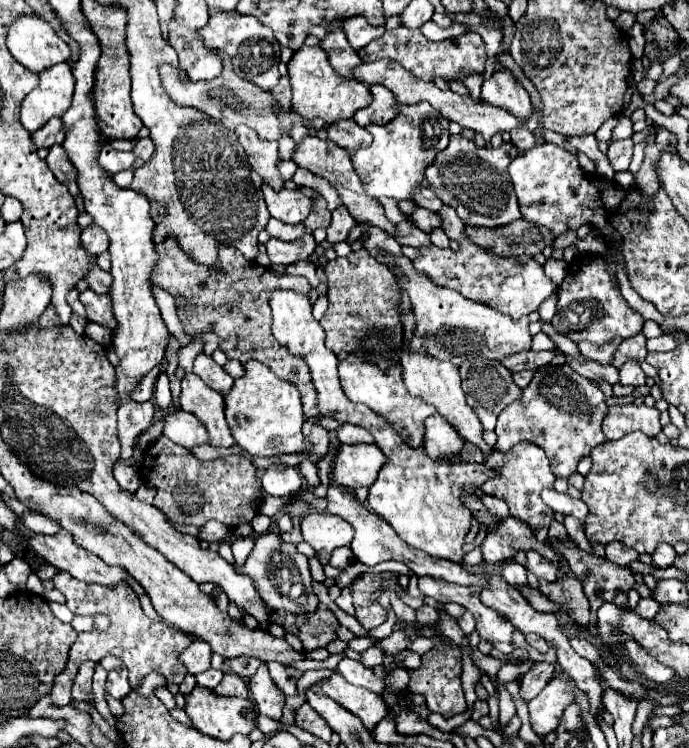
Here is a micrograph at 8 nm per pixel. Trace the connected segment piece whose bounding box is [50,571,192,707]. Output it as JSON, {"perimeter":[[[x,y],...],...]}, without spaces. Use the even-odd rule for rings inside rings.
{"perimeter":[[[58,573],[52,579],[54,587],[66,597],[66,607],[76,615],[95,616],[96,613],[104,613],[110,617],[109,632],[98,632],[92,630],[90,632],[81,632],[70,648],[70,657],[68,657],[68,665],[64,669],[64,673],[60,673],[54,681],[52,687],[52,703],[56,707],[64,707],[70,703],[70,687],[72,681],[76,677],[78,671],[78,663],[80,661],[100,661],[106,655],[114,655],[118,659],[124,661],[124,665],[130,671],[130,685],[136,687],[140,679],[144,679],[150,671],[158,671],[166,677],[166,681],[180,685],[182,679],[186,677],[186,669],[184,665],[180,665],[180,651],[184,651],[190,643],[192,637],[188,633],[180,633],[180,629],[172,629],[164,623],[152,623],[142,607],[138,597],[134,595],[132,587],[126,583],[118,583],[116,587],[102,587],[102,585],[88,585],[70,577],[70,573]]]}

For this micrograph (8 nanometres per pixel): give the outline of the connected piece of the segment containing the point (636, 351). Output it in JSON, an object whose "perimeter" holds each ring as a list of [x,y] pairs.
{"perimeter":[[[638,333],[636,337],[630,337],[630,339],[624,339],[614,355],[614,367],[622,367],[624,361],[638,361],[642,363],[644,357],[646,357],[646,337],[642,333]]]}

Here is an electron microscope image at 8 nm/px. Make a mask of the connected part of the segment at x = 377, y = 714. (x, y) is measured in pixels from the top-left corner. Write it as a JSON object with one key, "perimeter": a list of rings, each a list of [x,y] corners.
{"perimeter":[[[332,673],[332,677],[324,679],[320,683],[320,689],[324,695],[328,695],[330,699],[334,699],[338,705],[342,705],[344,709],[348,709],[350,713],[354,713],[356,717],[362,719],[364,727],[368,731],[374,729],[374,725],[386,717],[388,713],[388,705],[384,701],[382,695],[366,689],[366,687],[356,687],[350,685],[340,673]]]}

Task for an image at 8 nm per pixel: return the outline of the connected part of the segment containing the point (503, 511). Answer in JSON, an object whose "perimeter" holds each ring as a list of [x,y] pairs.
{"perimeter":[[[482,495],[482,503],[494,513],[494,515],[498,515],[498,517],[506,517],[508,515],[508,505],[504,505],[504,501],[500,501],[500,499],[496,499],[496,497],[492,497],[492,495]]]}

